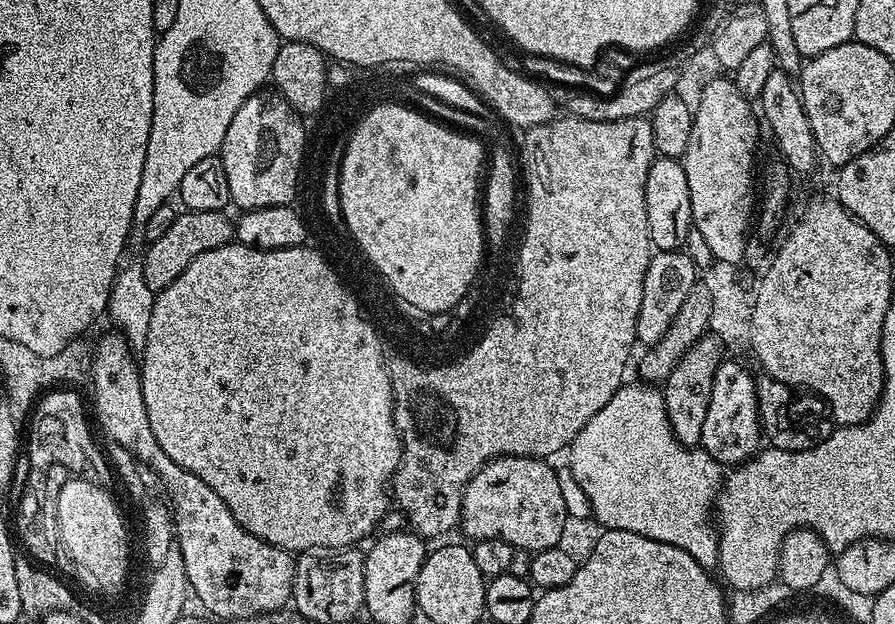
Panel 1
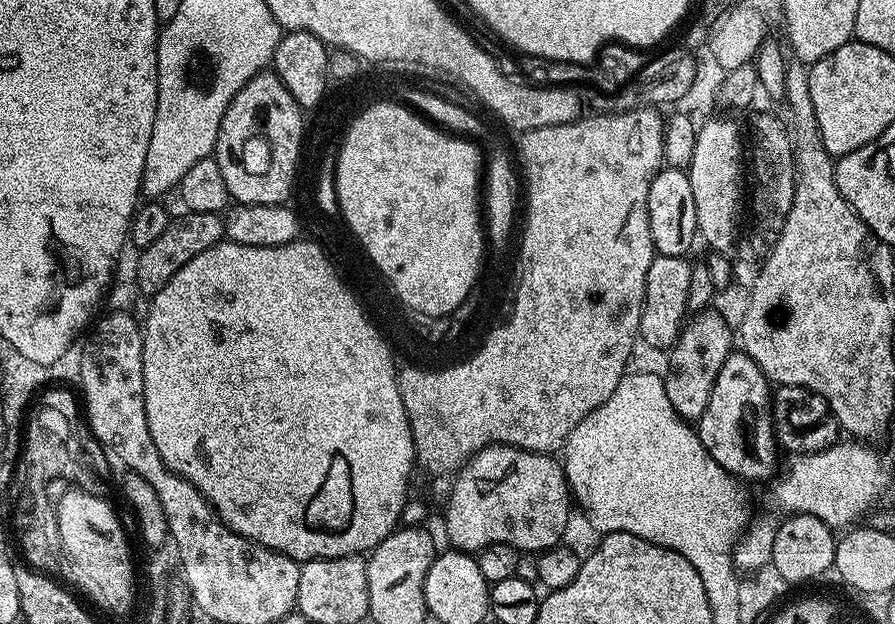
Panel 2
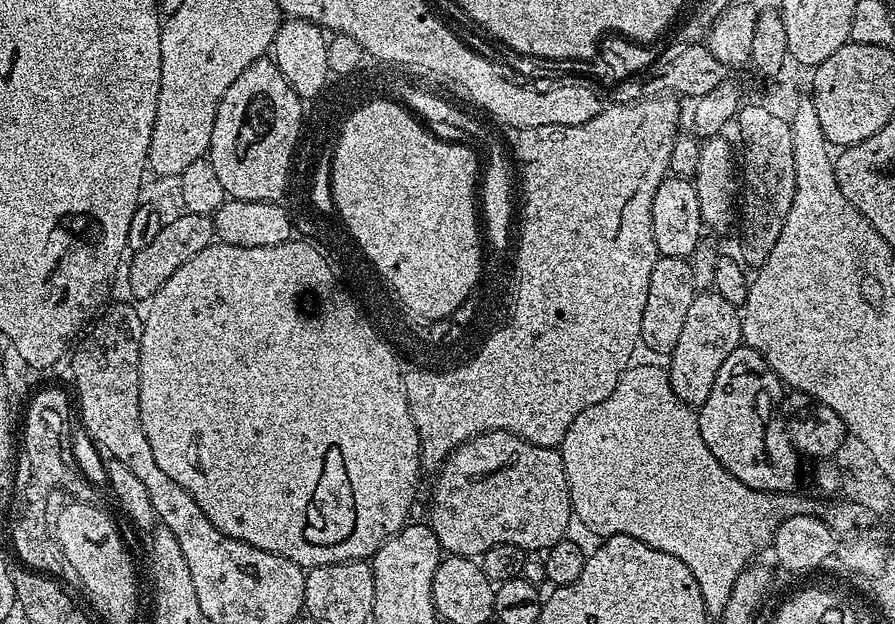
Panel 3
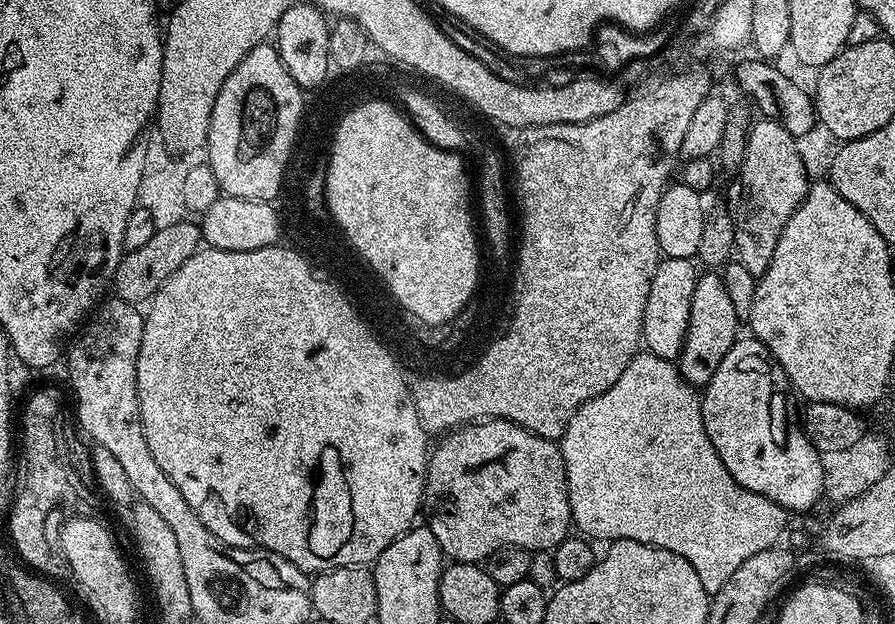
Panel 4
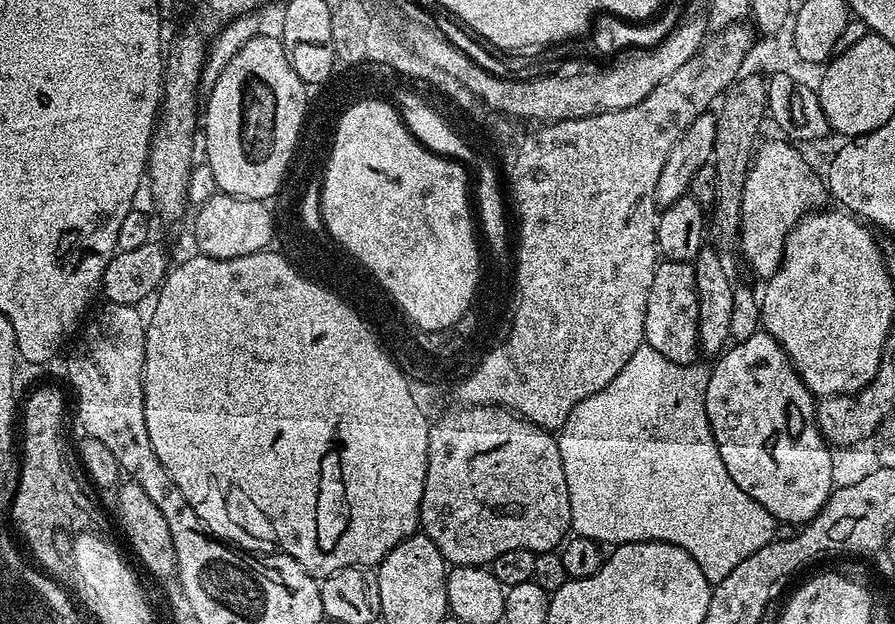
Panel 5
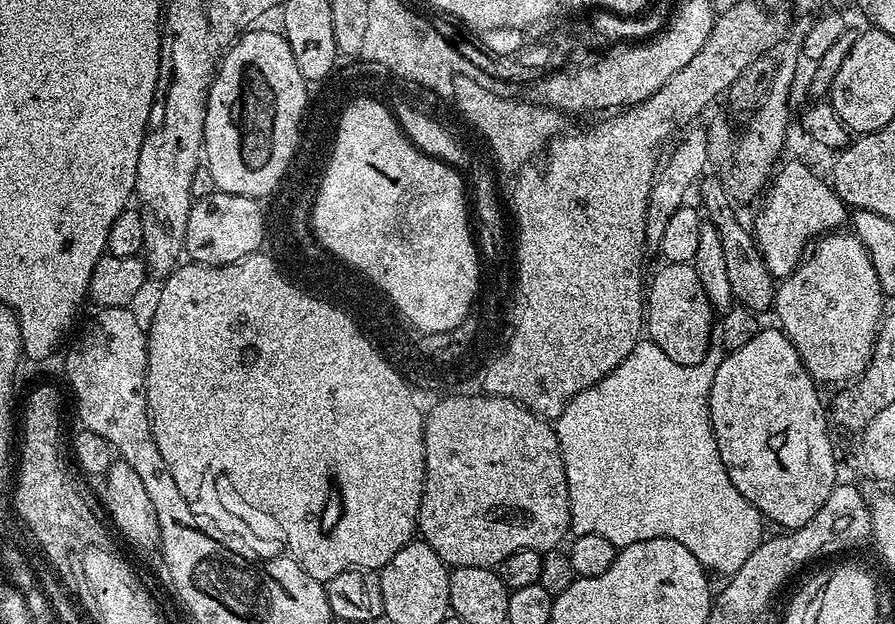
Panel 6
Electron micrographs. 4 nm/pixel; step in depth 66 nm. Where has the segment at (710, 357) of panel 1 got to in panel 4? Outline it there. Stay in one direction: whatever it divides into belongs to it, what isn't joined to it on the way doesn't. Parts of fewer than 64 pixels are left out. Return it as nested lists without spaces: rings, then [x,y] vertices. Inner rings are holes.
[[[708,270],[697,275],[694,298],[690,298],[690,322],[686,330],[684,349],[678,357],[678,367],[685,382],[693,386],[703,386],[710,382],[710,378],[714,378],[714,370],[722,366],[722,358],[726,358],[726,354],[730,354],[730,350],[736,344],[736,331],[740,326],[742,320],[734,312],[723,275],[716,270]]]

